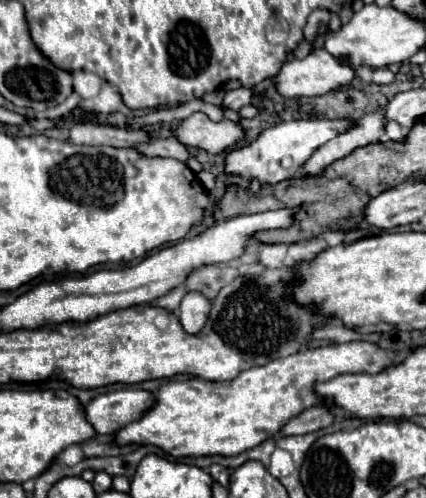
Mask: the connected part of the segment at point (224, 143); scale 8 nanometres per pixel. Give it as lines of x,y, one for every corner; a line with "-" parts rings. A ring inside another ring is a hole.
194,112
190,118
180,122
176,134
184,146
202,148
210,154
222,154
232,150
236,142
244,138
244,128
240,126
240,122
226,118
212,122
206,114

